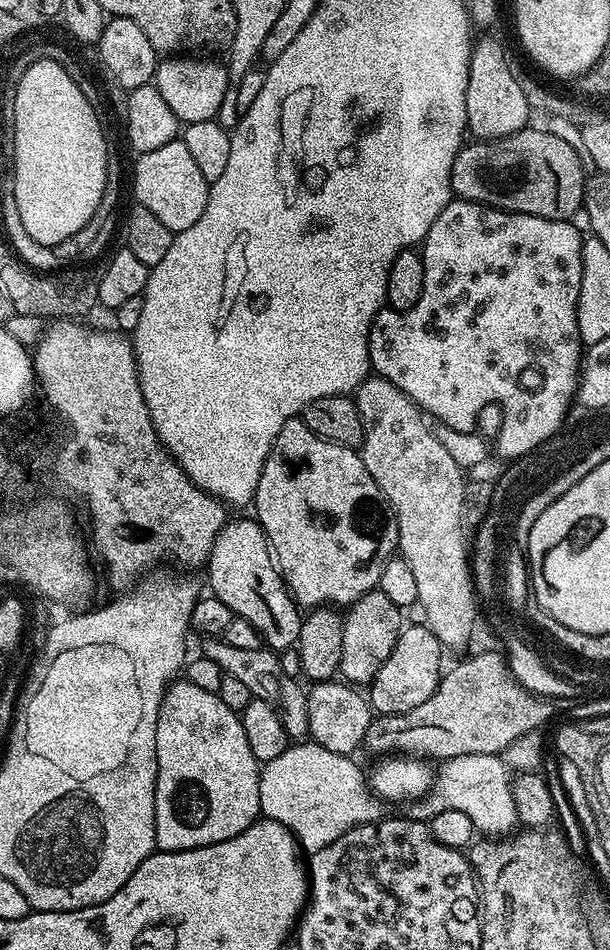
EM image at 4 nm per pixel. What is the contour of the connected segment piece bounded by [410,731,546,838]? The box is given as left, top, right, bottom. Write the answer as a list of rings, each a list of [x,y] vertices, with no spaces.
[[[534,731],[523,736],[521,740],[517,740],[506,753],[509,765],[504,761],[505,757],[500,754],[479,757],[475,761],[476,780],[468,780],[469,757],[459,756],[443,761],[435,773],[431,790],[411,805],[411,819],[428,822],[442,810],[462,810],[462,814],[466,814],[466,818],[470,818],[477,833],[488,838],[507,837],[517,827],[515,824],[518,824],[514,794],[512,793],[514,780],[512,768],[520,768],[516,770],[526,773],[541,767],[546,747],[544,747],[544,740],[540,735],[539,731]]]

